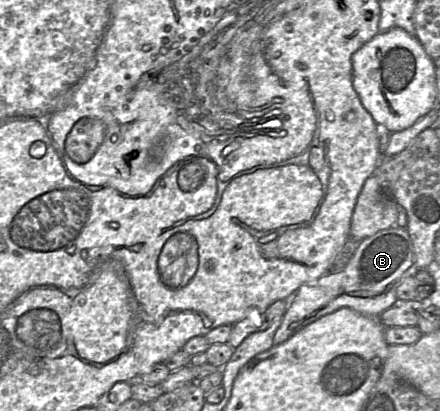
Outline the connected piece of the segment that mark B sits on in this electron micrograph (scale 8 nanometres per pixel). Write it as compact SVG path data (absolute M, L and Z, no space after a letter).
M393 226L363 239L341 271L326 273L311 283L303 284L296 294L288 297L289 306L275 332L273 345L282 344L306 325L343 307L379 317L398 299L396 289L402 277L413 270L413 245L405 227Z

